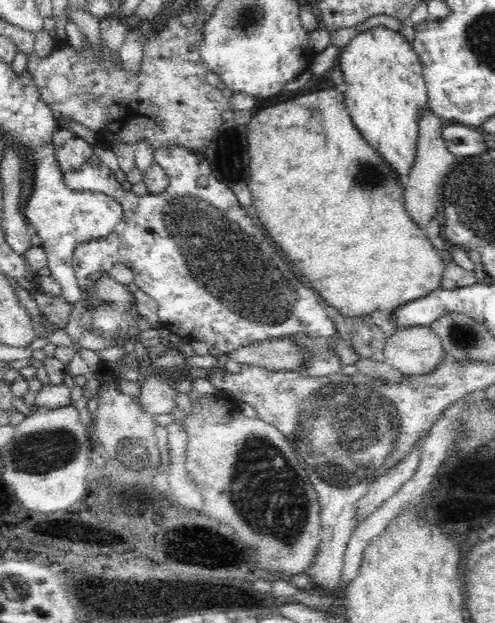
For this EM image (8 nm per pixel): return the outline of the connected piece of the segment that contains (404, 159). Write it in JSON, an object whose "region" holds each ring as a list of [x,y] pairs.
{"region":[[[373,27],[362,31],[350,39],[350,43],[340,51],[336,61],[336,71],[344,75],[347,89],[343,93],[346,109],[361,137],[382,157],[384,162],[396,172],[399,184],[405,185],[415,163],[418,148],[419,121],[428,96],[426,82],[423,78],[423,67],[418,54],[400,31]]]}

